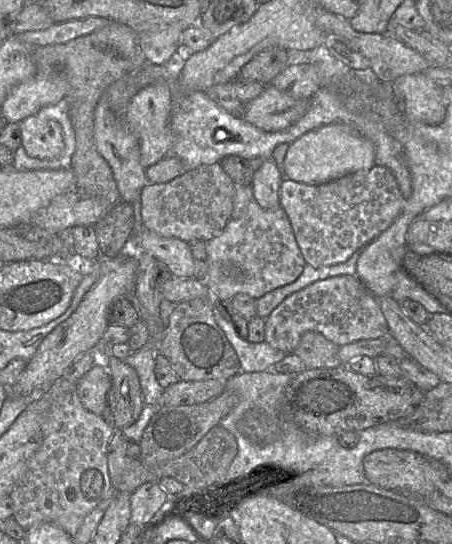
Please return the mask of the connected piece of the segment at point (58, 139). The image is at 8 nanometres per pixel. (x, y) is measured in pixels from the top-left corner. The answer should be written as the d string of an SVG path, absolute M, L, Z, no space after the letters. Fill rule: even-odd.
M36 114L30 115L20 122L21 146L27 155L38 159L55 159L64 148L63 132L61 125L54 120L39 117Z

